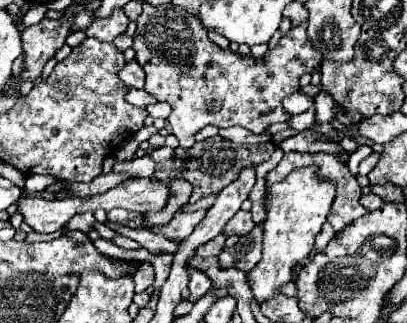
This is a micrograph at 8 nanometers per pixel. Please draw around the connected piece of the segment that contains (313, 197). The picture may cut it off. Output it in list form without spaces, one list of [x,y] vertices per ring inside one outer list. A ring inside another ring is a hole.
[[[316,164],[292,170],[282,182],[270,186],[268,190],[268,218],[264,222],[264,256],[248,274],[250,288],[260,304],[278,294],[280,286],[292,280],[292,266],[298,260],[310,256],[314,248],[314,236],[320,232],[322,224],[328,218],[330,206],[336,198],[336,184],[328,178],[316,176],[316,170]]]

